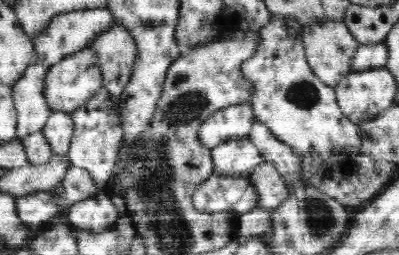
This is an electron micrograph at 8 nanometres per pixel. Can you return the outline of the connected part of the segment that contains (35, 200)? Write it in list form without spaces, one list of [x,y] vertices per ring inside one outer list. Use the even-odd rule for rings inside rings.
[[[36,191],[16,198],[18,217],[31,228],[48,226],[49,220],[58,214],[58,205],[54,202],[54,191]]]

